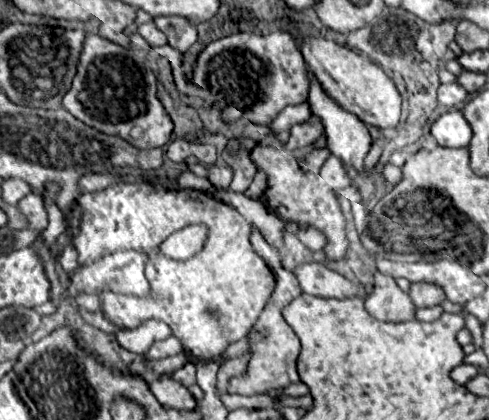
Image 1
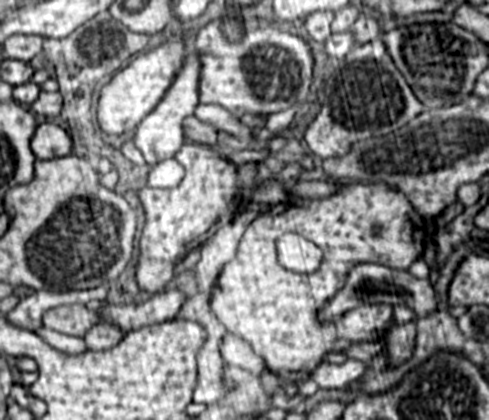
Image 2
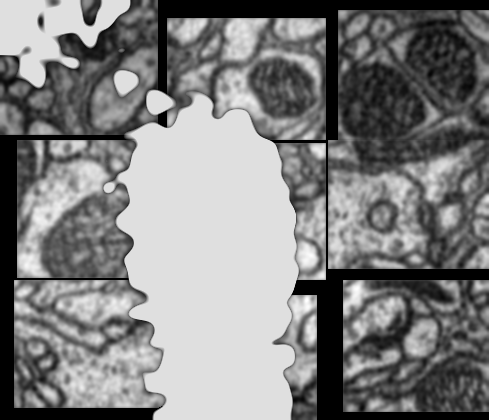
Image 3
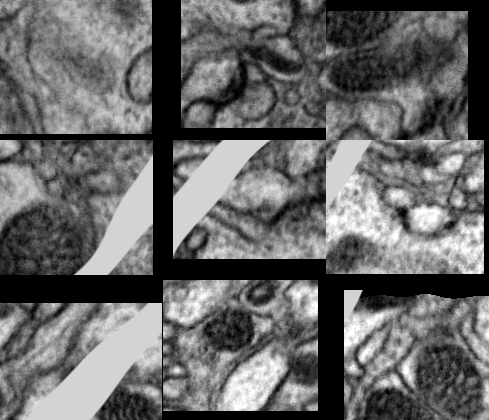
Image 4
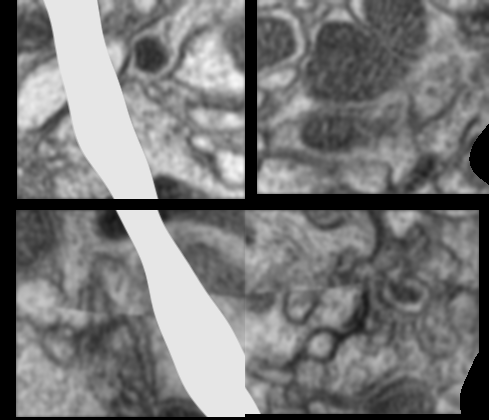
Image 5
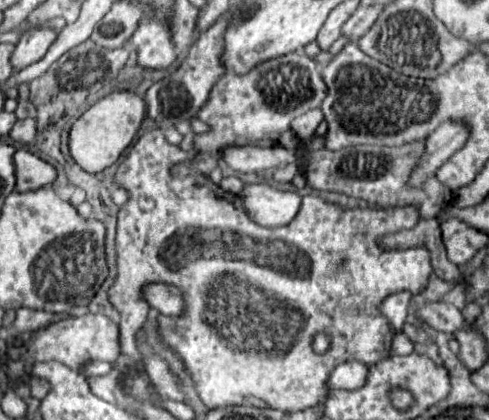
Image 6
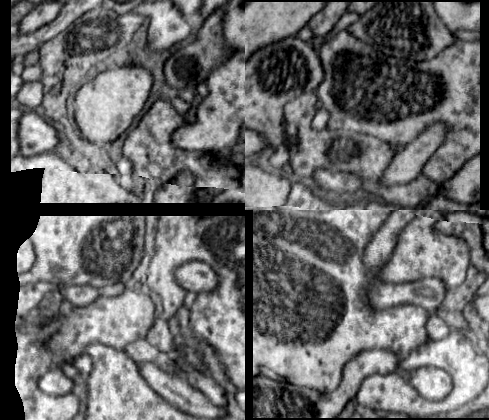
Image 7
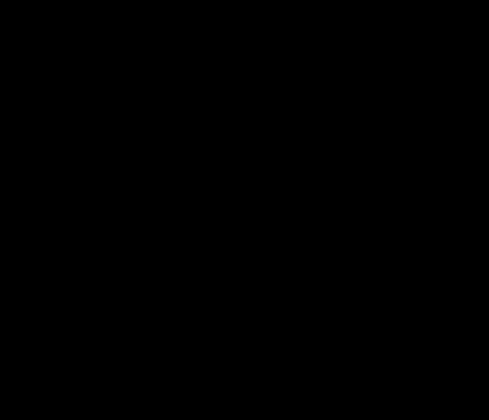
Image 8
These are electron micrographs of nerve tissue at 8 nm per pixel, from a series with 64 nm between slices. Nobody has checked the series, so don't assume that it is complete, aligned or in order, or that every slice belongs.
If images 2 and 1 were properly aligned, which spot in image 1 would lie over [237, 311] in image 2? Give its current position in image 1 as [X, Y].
[254, 294]

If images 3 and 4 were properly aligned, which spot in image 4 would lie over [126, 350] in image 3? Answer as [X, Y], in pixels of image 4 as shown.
[276, 235]

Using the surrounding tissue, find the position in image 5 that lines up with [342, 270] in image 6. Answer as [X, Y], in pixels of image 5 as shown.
[285, 239]

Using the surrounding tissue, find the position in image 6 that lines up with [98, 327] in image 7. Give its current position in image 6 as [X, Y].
[56, 348]

